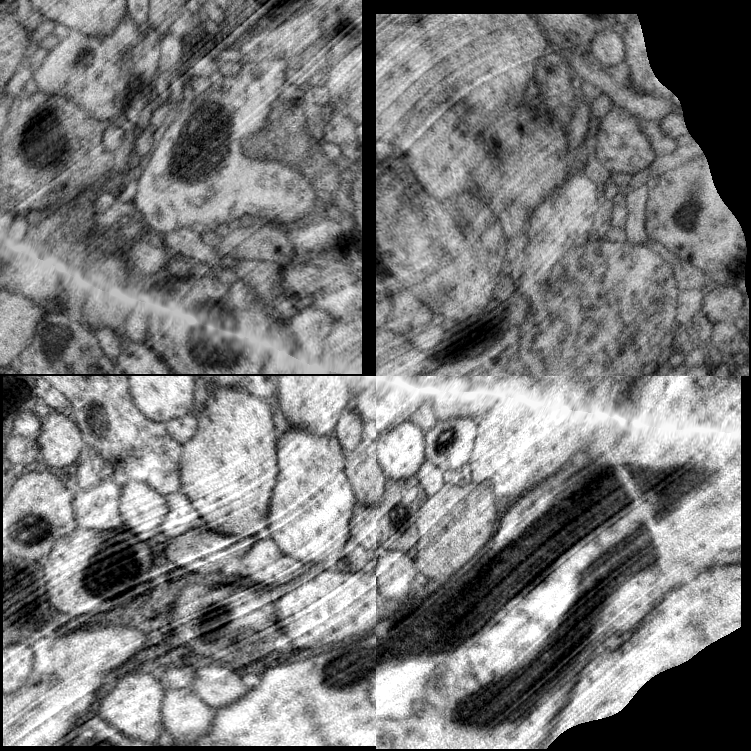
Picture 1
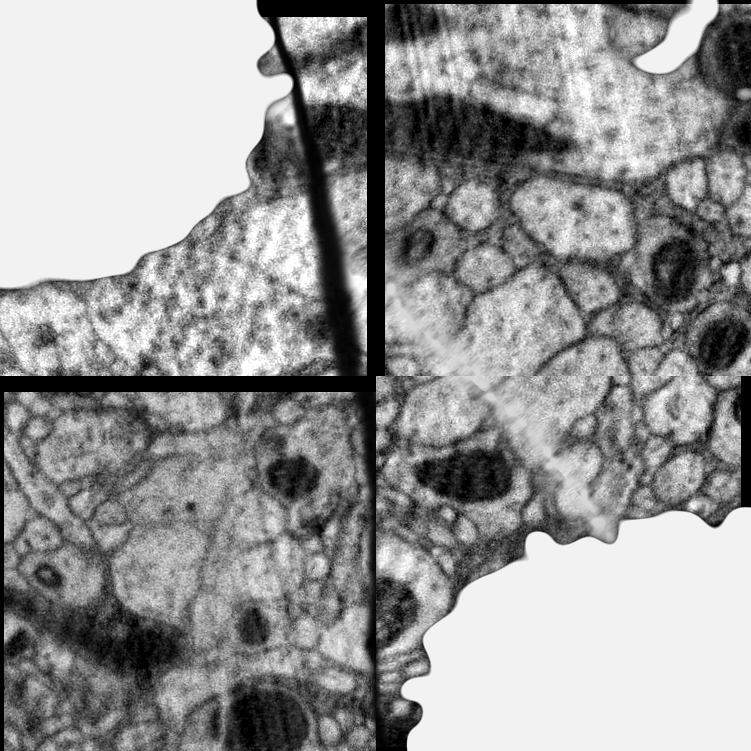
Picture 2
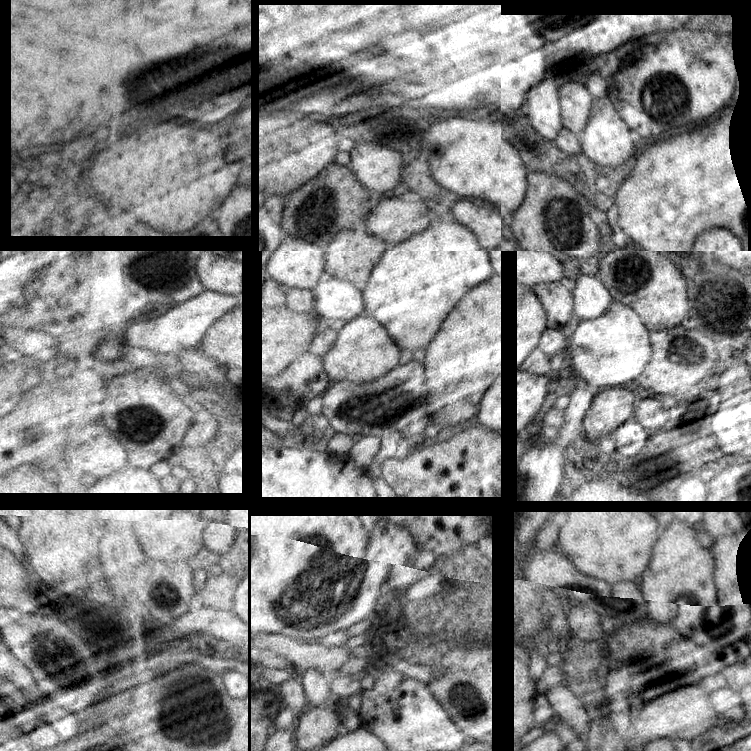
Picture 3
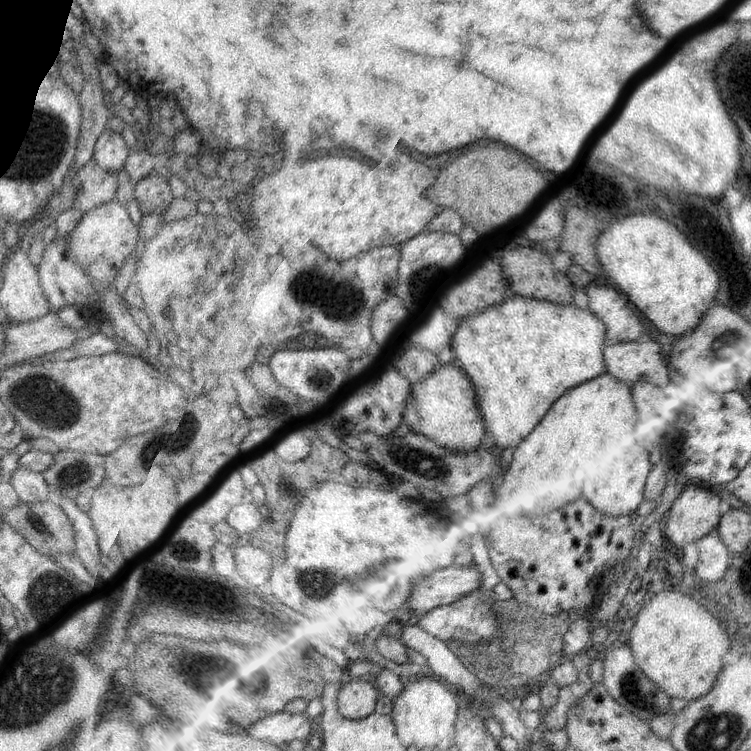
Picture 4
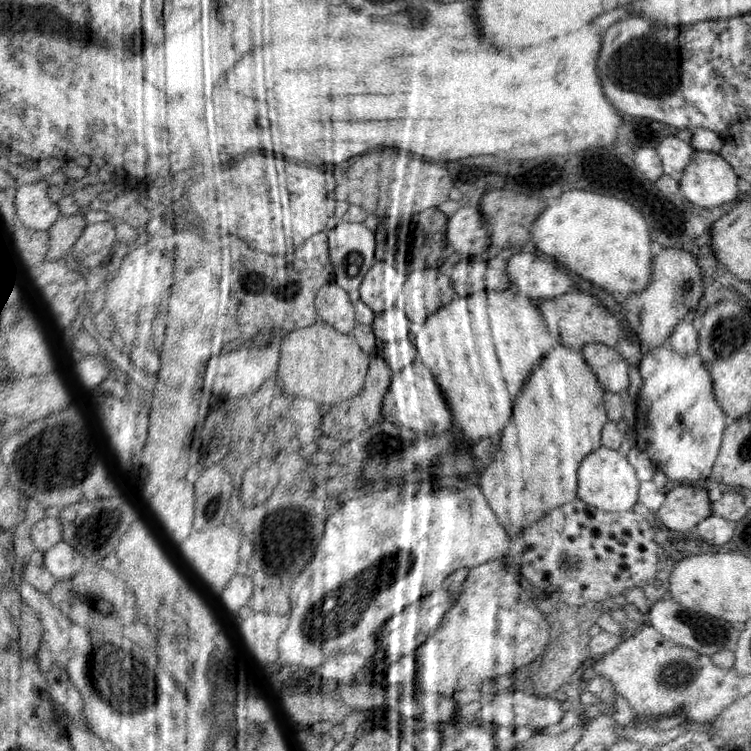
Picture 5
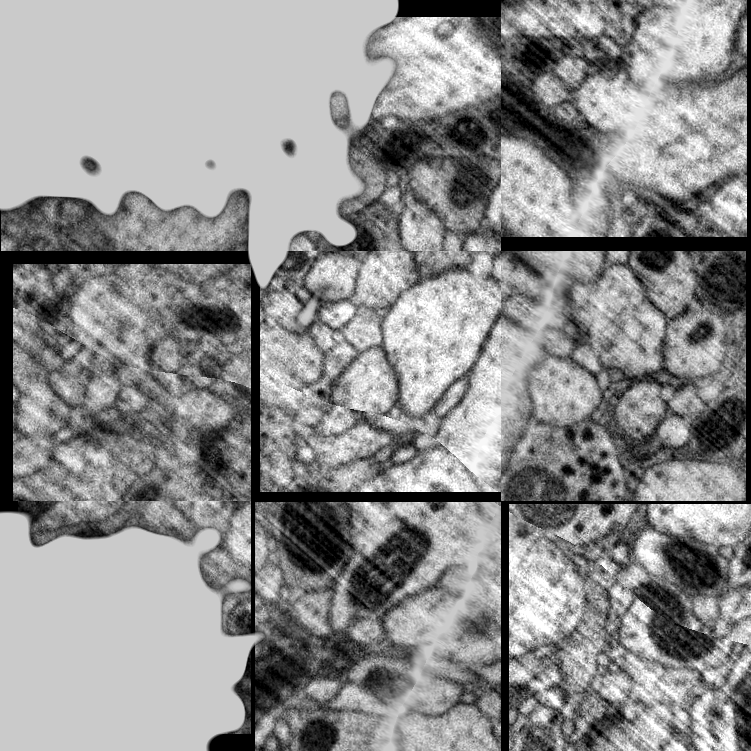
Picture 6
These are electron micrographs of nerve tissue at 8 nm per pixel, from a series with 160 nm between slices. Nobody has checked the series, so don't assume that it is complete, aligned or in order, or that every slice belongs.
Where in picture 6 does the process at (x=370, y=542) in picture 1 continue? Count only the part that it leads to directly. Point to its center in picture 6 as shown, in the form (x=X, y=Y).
(x=437, y=257)

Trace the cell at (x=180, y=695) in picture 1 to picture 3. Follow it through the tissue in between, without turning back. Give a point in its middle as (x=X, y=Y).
(x=576, y=102)

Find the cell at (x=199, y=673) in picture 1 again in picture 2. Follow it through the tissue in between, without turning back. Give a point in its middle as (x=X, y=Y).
(x=688, y=186)

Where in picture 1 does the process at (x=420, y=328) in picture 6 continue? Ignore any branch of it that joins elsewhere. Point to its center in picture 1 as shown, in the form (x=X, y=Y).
(x=309, y=516)

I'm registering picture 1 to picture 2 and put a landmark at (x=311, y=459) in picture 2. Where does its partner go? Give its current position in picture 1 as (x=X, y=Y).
(x=447, y=257)

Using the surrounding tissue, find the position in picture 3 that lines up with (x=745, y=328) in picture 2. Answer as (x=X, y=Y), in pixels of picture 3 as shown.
(x=650, y=261)

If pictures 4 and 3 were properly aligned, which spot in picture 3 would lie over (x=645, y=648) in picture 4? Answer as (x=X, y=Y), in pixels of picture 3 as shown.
(x=590, y=546)

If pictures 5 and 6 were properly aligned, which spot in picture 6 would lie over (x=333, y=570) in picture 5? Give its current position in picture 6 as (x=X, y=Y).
(x=353, y=556)

